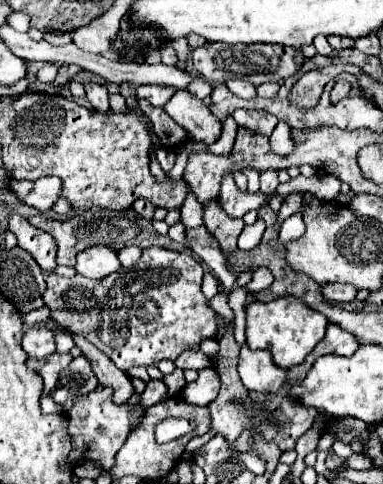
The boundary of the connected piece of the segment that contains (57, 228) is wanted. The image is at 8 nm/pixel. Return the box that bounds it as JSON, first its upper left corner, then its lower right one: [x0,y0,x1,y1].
[27,209,141,267]

